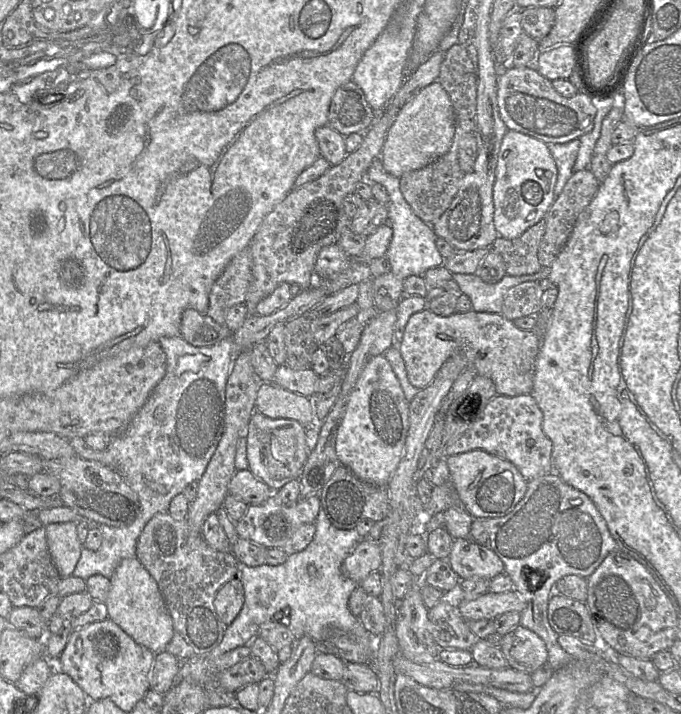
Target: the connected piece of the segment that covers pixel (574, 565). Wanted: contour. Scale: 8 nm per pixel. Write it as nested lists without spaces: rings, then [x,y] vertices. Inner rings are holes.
[[[552,466],[552,471],[550,473],[535,478],[530,482],[528,482],[528,487],[525,492],[525,495],[511,512],[509,512],[503,517],[485,519],[482,521],[489,535],[488,547],[490,547],[491,550],[494,551],[496,555],[501,559],[505,567],[504,573],[508,575],[513,582],[514,585],[513,590],[517,591],[525,601],[526,607],[520,613],[521,616],[520,625],[536,633],[545,642],[548,651],[547,662],[551,666],[551,668],[554,671],[562,668],[572,660],[572,657],[559,645],[558,643],[559,634],[556,633],[549,624],[548,603],[553,594],[555,594],[555,585],[558,580],[567,575],[576,575],[583,577],[585,579],[589,578],[592,575],[592,573],[603,562],[603,560],[609,555],[609,553],[617,549],[617,543],[613,538],[613,536],[611,535],[604,517],[602,516],[596,505],[593,503],[593,501],[586,494],[565,483],[556,473],[553,472]]]

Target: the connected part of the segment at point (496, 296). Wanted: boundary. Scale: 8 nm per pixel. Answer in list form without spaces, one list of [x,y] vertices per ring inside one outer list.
[[[542,267],[540,271],[531,275],[505,275],[496,284],[485,283],[476,274],[455,273],[452,279],[460,291],[469,297],[473,311],[501,314],[504,298],[510,288],[524,282],[548,278],[549,273],[550,267]]]

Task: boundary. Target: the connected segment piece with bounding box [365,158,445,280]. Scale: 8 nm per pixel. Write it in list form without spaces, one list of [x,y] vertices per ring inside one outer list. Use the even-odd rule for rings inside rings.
[[[376,158],[371,163],[365,174],[370,183],[379,183],[384,186],[389,195],[386,204],[388,211],[388,223],[393,230],[393,236],[385,257],[389,260],[391,270],[398,279],[404,280],[409,276],[423,276],[431,268],[443,266],[444,258],[436,248],[436,235],[432,226],[423,222],[415,215],[409,204],[404,199],[400,190],[400,180],[385,171],[380,158]]]

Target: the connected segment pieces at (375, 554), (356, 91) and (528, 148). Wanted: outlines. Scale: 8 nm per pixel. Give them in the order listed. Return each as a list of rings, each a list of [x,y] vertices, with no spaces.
[[[362,539],[345,558],[341,570],[345,577],[360,584],[371,573],[379,572],[381,564],[382,556],[378,543]]]
[[[353,81],[339,86],[330,103],[328,126],[348,136],[351,133],[364,133],[378,116],[369,105],[362,89]]]
[[[508,130],[497,154],[493,184],[493,223],[499,237],[512,240],[545,218],[555,201],[557,167],[547,145],[526,134]]]

